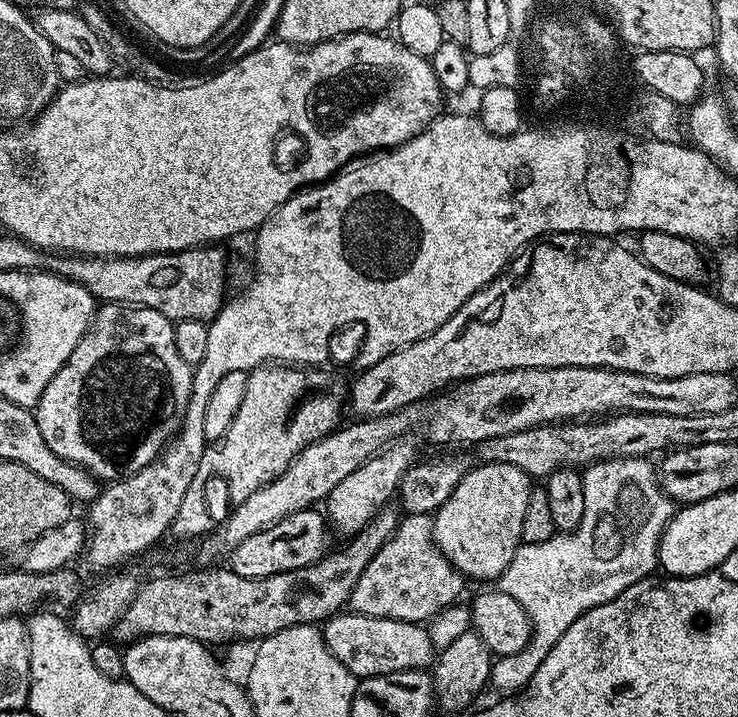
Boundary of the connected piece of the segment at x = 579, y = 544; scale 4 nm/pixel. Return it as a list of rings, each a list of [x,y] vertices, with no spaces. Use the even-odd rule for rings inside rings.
[[[623,456],[617,460],[597,460],[595,464],[587,465],[583,473],[584,493],[586,494],[586,514],[582,522],[572,532],[557,534],[546,542],[533,544],[521,543],[520,548],[510,558],[510,566],[498,581],[499,591],[510,594],[532,623],[532,637],[530,642],[518,654],[501,656],[492,665],[491,687],[496,687],[500,694],[515,694],[534,678],[538,666],[554,650],[554,642],[570,630],[573,622],[578,622],[586,610],[594,610],[594,606],[602,606],[622,590],[634,586],[634,582],[649,579],[652,571],[657,571],[660,555],[660,539],[664,528],[672,521],[674,515],[674,501],[667,496],[660,484],[658,468],[651,459],[642,456]]]

